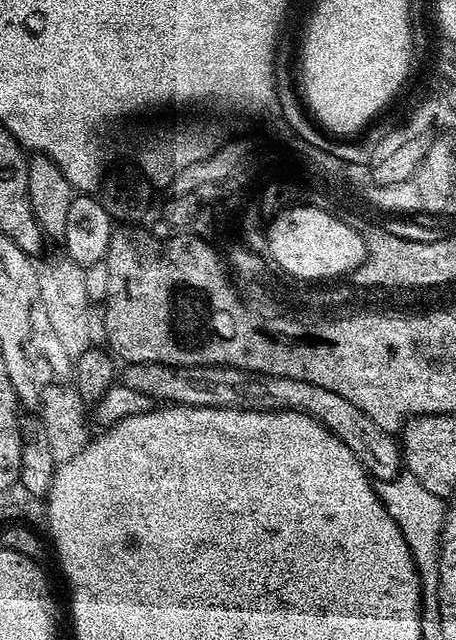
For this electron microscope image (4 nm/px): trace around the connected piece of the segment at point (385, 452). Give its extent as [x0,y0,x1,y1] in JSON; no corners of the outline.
[244,374,402,483]

